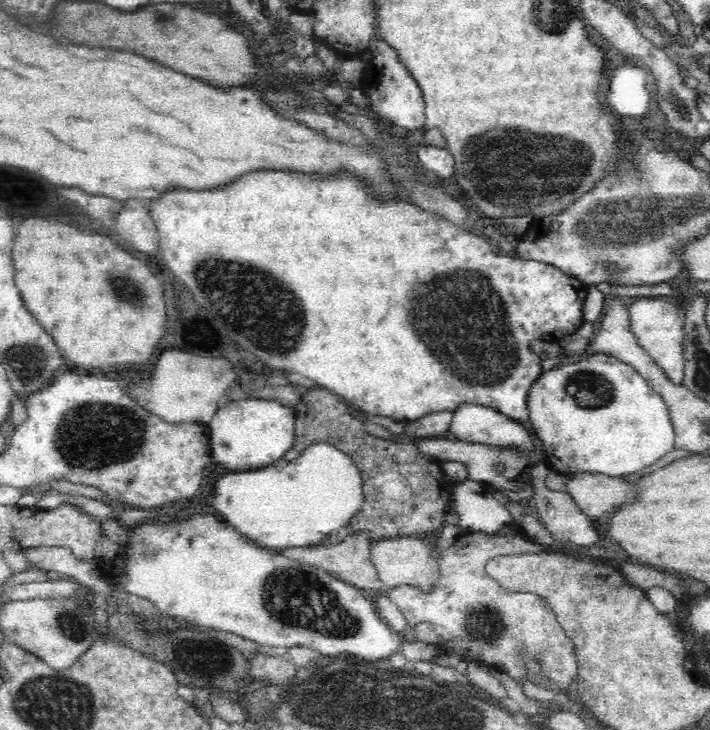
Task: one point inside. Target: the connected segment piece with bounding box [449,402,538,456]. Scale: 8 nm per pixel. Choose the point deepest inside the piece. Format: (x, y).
(477, 423)

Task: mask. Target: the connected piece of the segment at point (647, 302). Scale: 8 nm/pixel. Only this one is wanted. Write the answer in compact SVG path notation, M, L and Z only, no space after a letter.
M640 297L629 306L629 323L638 344L650 355L650 358L658 363L658 366L666 373L666 376L677 384L683 384L684 365L682 340L684 331L684 312L676 309L674 304L664 299L652 299Z

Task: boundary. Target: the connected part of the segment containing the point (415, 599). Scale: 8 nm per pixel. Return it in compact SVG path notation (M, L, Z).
M462 534L453 546L440 552L437 559L441 578L432 591L402 585L384 593L398 606L409 627L428 622L439 636L439 651L450 649L465 661L477 661L506 673L516 683L531 682L524 656L537 662L548 679L545 688L569 693L577 677L574 643L567 637L548 603L537 594L516 593L504 589L486 572L488 561L508 554L540 554L543 544L530 542L526 534Z

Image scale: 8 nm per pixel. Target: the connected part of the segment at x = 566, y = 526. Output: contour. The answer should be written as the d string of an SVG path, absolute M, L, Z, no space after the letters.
M540 457L530 470L529 476L533 483L534 492L532 501L536 506L539 518L545 523L552 538L558 541L566 541L579 547L588 547L590 544L598 542L600 537L598 530L592 525L589 516L584 514L582 509L576 505L570 494L550 490L544 485L544 479L553 470L551 465L543 457Z

